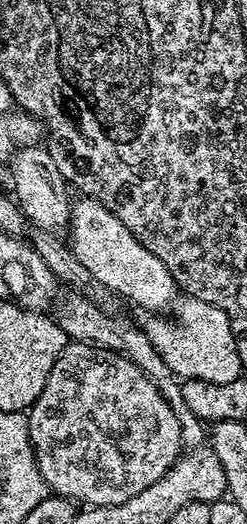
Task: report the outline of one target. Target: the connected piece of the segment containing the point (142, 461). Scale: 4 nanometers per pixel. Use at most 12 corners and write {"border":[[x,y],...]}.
{"border":[[75,340],[27,411],[55,497],[126,504],[182,453],[129,358]]}

